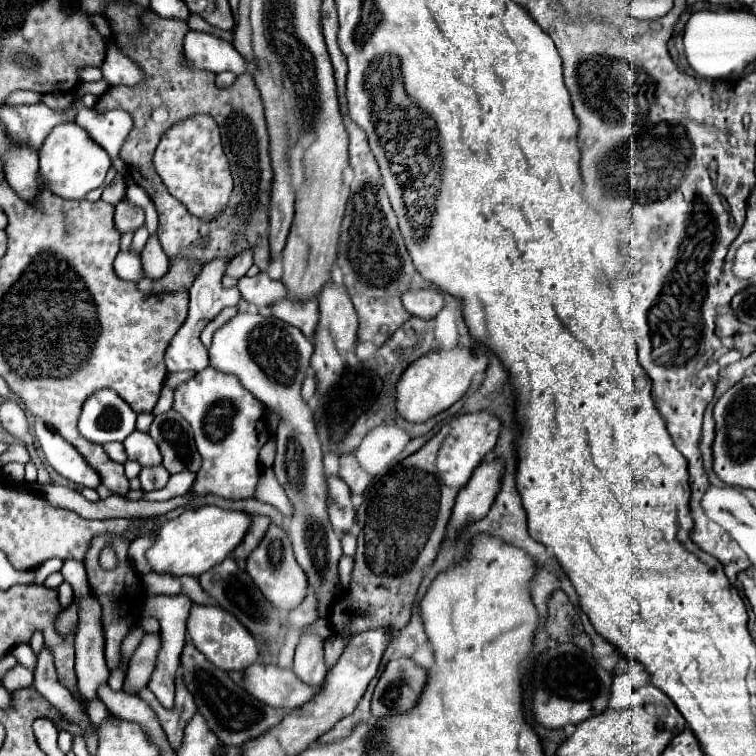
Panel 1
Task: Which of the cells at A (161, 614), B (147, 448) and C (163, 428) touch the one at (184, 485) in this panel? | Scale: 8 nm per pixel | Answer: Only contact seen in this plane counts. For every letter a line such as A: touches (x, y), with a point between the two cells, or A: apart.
A: apart
B: apart
C: touches (184, 470)

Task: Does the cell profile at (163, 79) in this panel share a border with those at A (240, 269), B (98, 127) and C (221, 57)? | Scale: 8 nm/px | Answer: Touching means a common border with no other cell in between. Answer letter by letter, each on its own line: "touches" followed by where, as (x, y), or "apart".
A: touches (245, 249)
B: touches (126, 112)
C: touches (185, 58)

